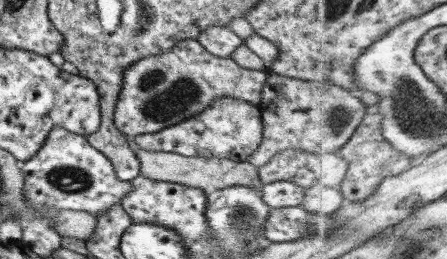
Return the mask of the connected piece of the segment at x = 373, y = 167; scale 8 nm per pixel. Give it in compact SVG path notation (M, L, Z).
M380 111L377 114L368 114L353 139L338 154L349 161L349 172L341 185L347 202L363 202L378 191L385 179L400 175L420 163L416 157L400 152L389 142L385 136L384 124L385 117Z

